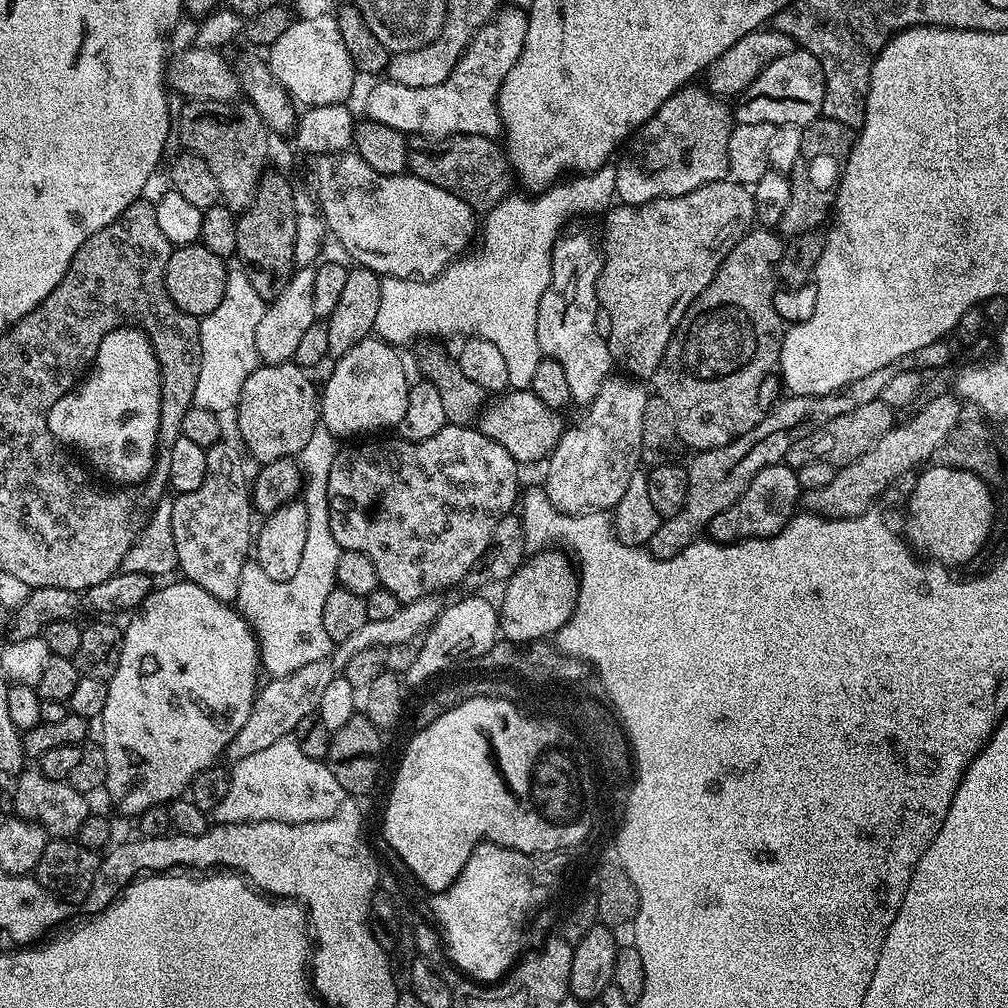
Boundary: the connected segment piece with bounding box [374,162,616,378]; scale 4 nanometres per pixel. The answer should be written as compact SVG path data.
M609 162L593 172L569 175L535 194L516 195L509 194L501 204L486 213L475 247L447 264L434 279L407 280L393 276L381 279L382 296L378 302L374 329L379 339L385 344L401 346L419 336L481 336L486 338L486 342L494 342L494 346L498 346L502 358L506 358L506 370L510 370L513 378L531 378L542 359L538 346L538 302L542 302L542 294L546 286L550 286L552 248L561 235L560 227L575 212L596 212L599 208L607 209L613 203L611 200L616 196L616 165Z

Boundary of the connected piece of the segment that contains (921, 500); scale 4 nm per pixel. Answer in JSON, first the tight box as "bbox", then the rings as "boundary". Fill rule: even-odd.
{"bbox":[906,462,996,566],"boundary":[[[937,462],[925,467],[916,477],[916,485],[906,507],[906,536],[911,547],[929,561],[945,566],[968,559],[979,548],[980,541],[993,535],[996,500],[992,495],[994,492],[989,484],[970,470],[954,469]]]}

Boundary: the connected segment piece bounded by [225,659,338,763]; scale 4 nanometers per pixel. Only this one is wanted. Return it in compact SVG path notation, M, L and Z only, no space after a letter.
M331 659L310 662L310 666L302 666L301 670L295 671L292 675L269 679L268 684L257 691L246 723L228 743L225 757L236 763L291 735L302 718L313 715L308 708L314 712L319 709L326 686L330 686L330 682L338 674L338 668L332 663Z

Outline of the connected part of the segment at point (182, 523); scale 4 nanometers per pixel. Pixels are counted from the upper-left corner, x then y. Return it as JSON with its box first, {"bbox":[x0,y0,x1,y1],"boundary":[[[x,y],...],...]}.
{"bbox":[173,442,254,602],"boundary":[[[221,442],[207,448],[206,478],[198,490],[179,493],[173,499],[173,536],[177,550],[179,571],[184,571],[183,579],[189,584],[202,586],[206,594],[225,602],[232,602],[240,595],[242,570],[249,563],[250,553],[254,548],[254,509],[250,491],[250,472],[244,469],[246,456],[234,445]]]}

